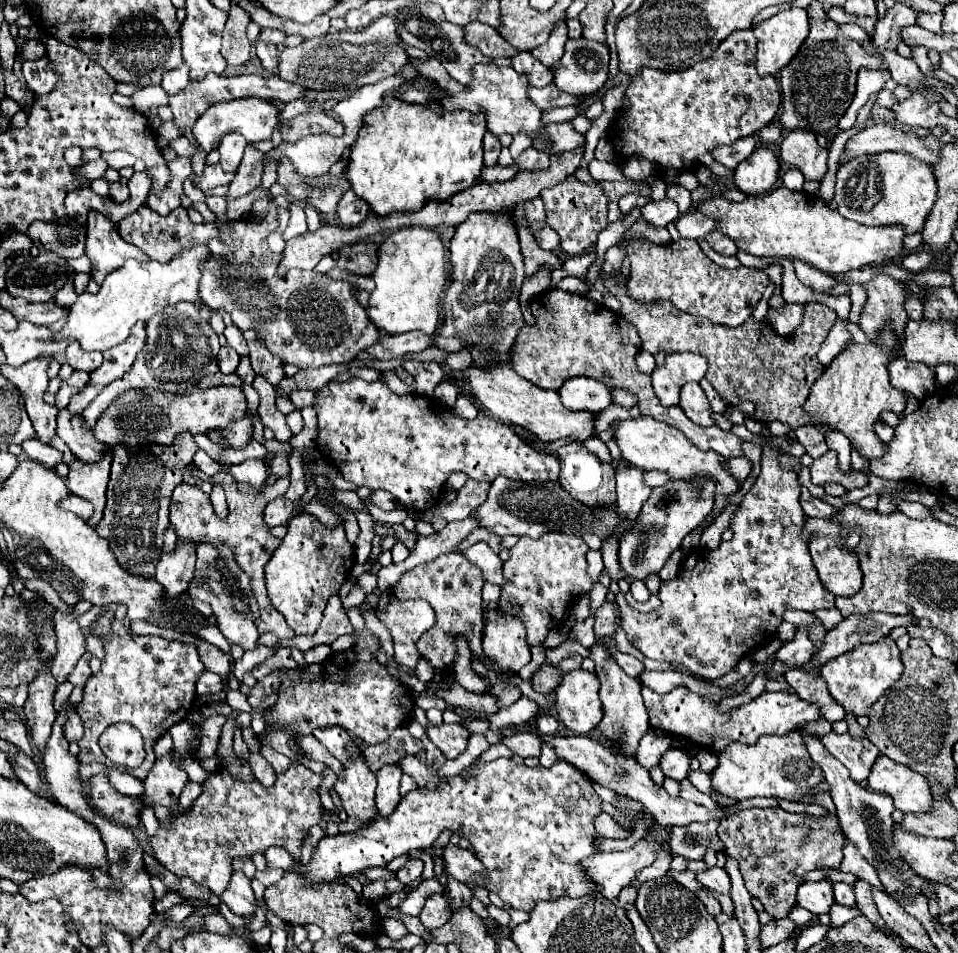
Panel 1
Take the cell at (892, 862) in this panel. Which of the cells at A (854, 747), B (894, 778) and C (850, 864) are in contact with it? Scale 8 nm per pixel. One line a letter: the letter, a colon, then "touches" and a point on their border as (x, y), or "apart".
A: touches (840, 763)
B: touches (881, 793)
C: touches (867, 861)

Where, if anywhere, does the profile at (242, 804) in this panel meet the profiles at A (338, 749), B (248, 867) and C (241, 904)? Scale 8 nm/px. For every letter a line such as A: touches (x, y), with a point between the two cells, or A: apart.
A: apart
B: touches (238, 856)
C: touches (228, 884)

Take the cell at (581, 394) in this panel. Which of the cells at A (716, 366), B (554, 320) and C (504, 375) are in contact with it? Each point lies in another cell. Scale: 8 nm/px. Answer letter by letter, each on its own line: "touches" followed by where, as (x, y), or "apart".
A: apart
B: touches (586, 377)
C: touches (573, 409)

